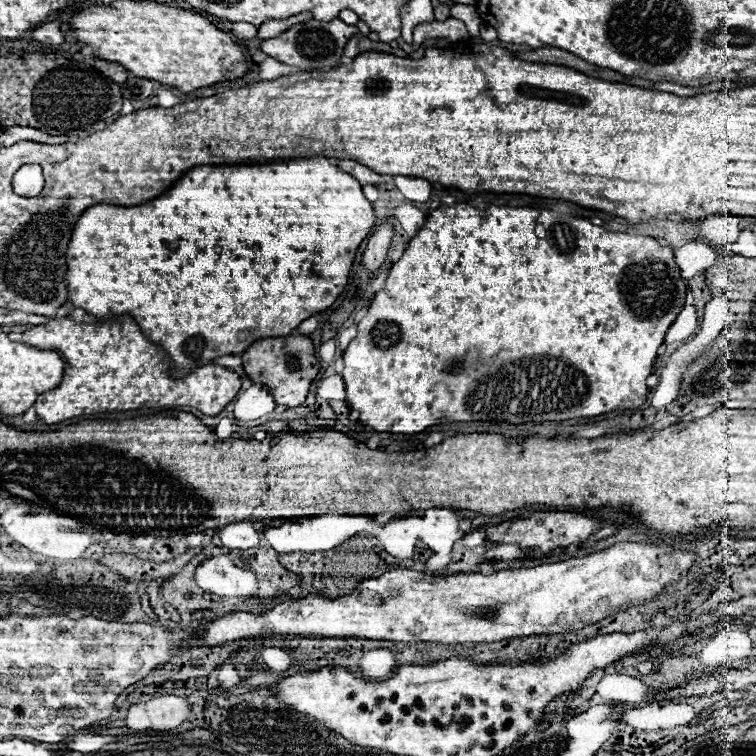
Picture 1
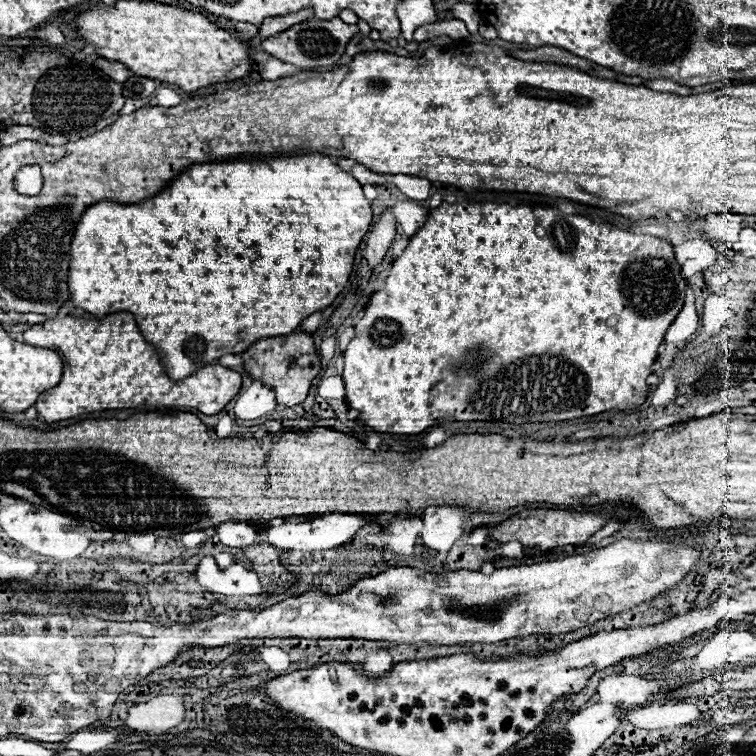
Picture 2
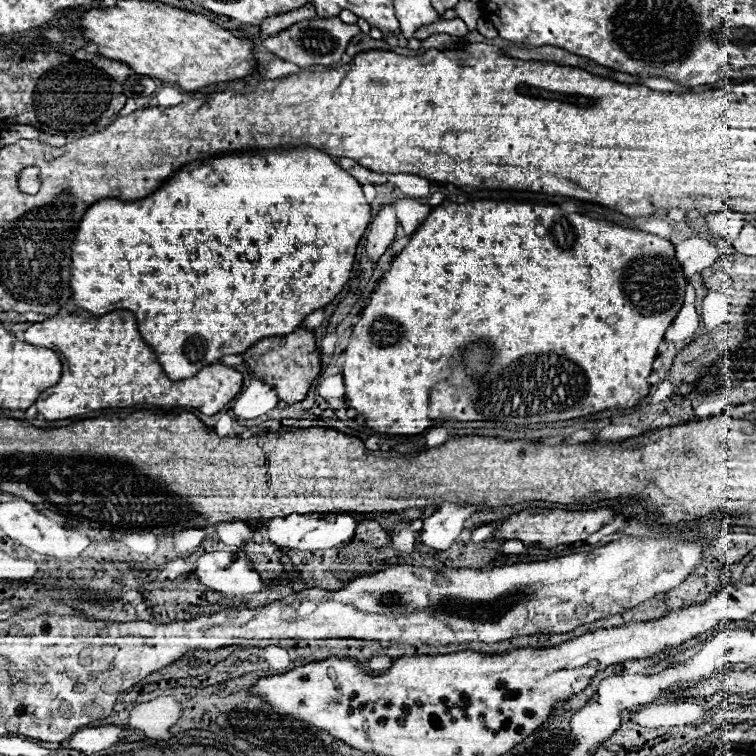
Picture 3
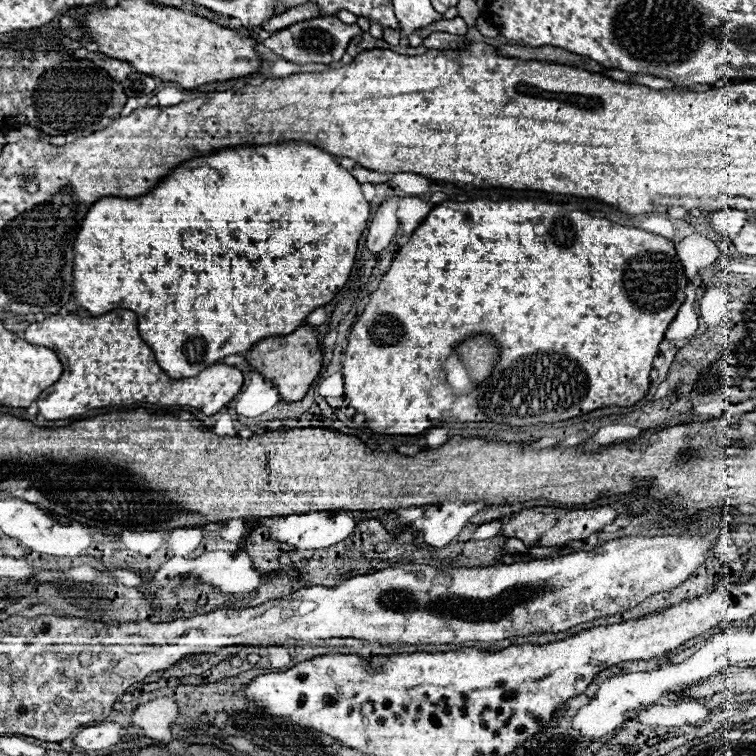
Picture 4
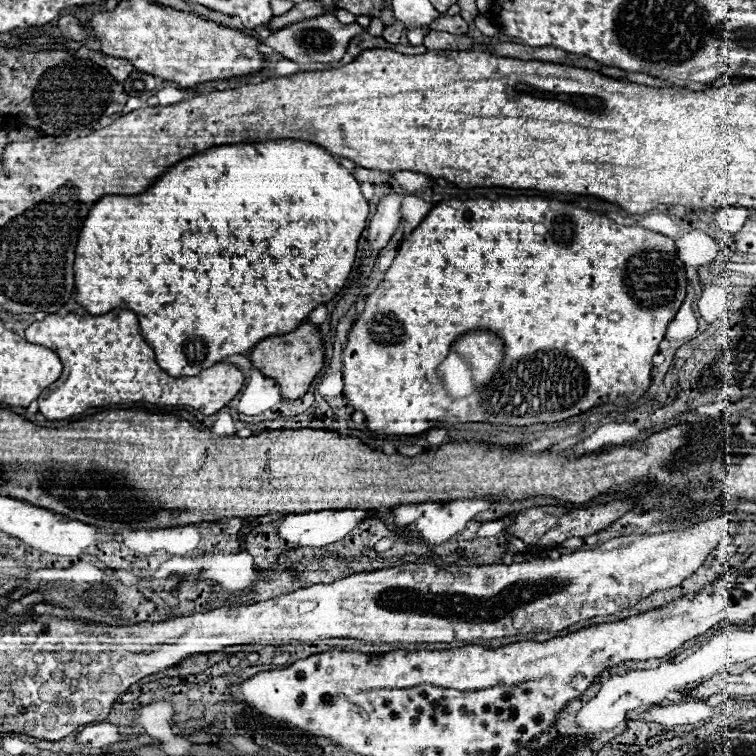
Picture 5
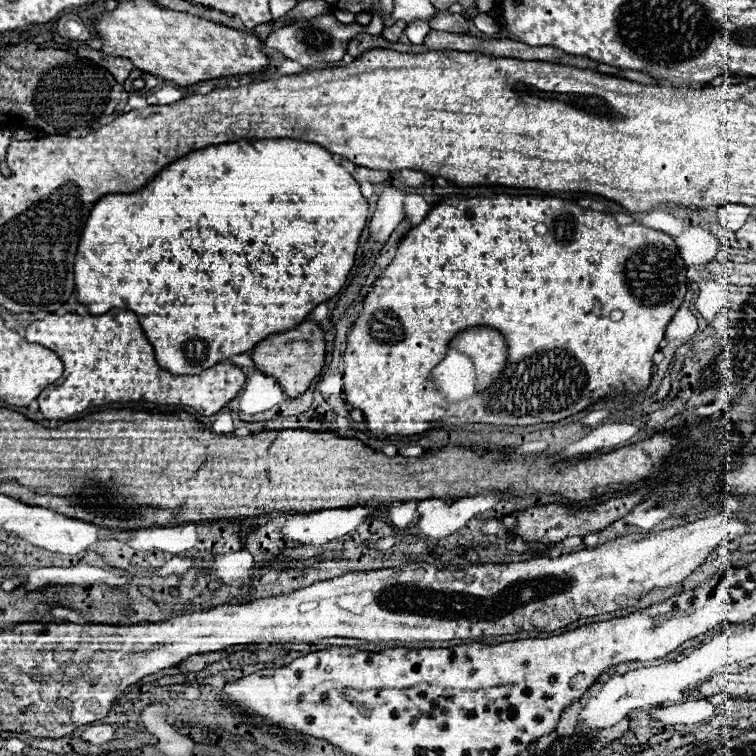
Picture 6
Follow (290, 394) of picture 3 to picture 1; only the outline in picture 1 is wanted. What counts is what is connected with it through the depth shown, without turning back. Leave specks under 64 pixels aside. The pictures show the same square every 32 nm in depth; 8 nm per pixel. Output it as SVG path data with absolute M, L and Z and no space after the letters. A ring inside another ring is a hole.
M302 334L256 340L246 352L242 352L242 360L244 360L244 370L250 376L250 380L260 382L266 388L270 388L276 404L286 406L286 408L296 408L304 404L308 396L308 388L320 370L312 340Z

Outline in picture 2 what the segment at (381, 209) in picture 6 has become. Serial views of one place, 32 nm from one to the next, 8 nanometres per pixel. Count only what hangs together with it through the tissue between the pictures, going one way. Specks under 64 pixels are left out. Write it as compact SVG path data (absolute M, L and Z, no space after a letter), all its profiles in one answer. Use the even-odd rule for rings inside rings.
M386 208L380 218L372 224L368 236L366 236L366 252L364 258L368 260L368 264L372 268L376 268L380 264L380 260L384 258L388 246L392 244L396 236L396 218L392 208Z

